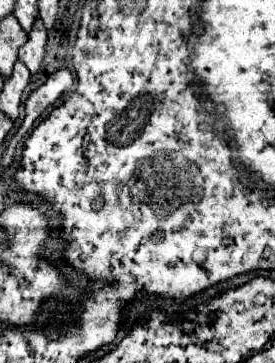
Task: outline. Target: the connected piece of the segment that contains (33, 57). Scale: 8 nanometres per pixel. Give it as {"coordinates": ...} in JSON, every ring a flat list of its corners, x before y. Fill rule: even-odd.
{"coordinates":[[36,18,32,32,28,34,28,42,20,48,20,54,18,54,18,58,24,60,30,72,40,72,40,64,42,64,44,50,46,50,46,40,48,40,48,30,44,28,42,20]]}

